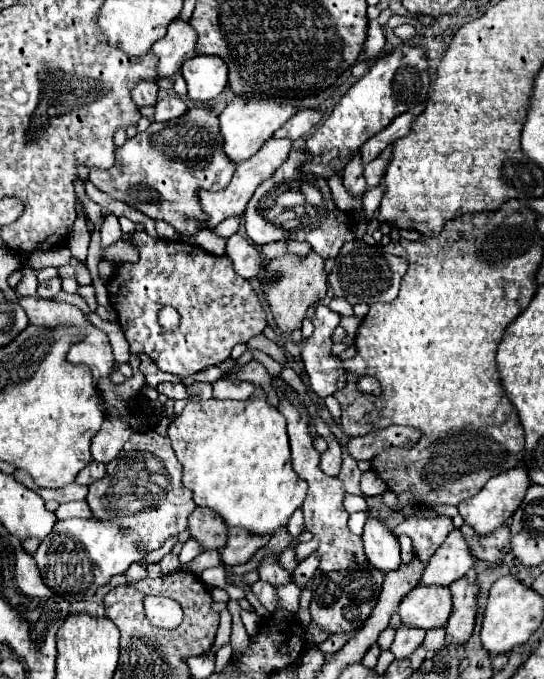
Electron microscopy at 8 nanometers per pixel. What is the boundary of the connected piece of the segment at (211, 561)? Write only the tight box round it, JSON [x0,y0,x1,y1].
[185,549,221,575]

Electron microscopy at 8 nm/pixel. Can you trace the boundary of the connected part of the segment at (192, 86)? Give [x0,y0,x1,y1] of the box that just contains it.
[181,55,227,103]

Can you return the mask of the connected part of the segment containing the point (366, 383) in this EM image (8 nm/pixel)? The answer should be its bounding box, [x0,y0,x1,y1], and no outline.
[359,377,381,395]

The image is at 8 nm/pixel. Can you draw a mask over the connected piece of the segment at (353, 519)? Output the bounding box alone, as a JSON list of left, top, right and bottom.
[349,513,367,535]

